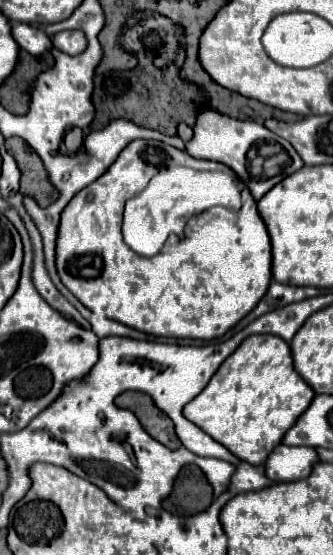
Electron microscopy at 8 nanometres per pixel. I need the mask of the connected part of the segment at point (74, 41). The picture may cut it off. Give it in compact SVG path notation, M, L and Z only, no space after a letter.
M62 31L52 37L52 43L56 49L68 53L68 55L80 55L84 47L88 47L88 39L84 39L82 31Z

